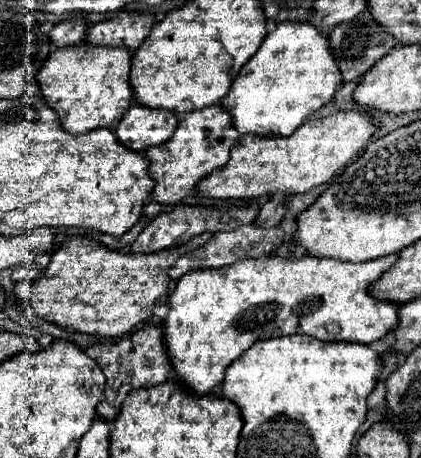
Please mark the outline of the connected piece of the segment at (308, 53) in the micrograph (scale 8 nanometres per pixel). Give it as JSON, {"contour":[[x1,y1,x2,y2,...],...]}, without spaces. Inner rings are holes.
{"contour":[[284,21,276,25,276,29,266,35,264,43,256,51,256,55,242,67,240,75,234,79,230,93,222,99,222,105,230,109,232,123,242,133,256,135,290,135,296,127,300,127,310,113,328,105,334,99,334,93,342,85,342,73,338,71,338,61,330,51,330,39,324,33,318,33,308,21]]}

